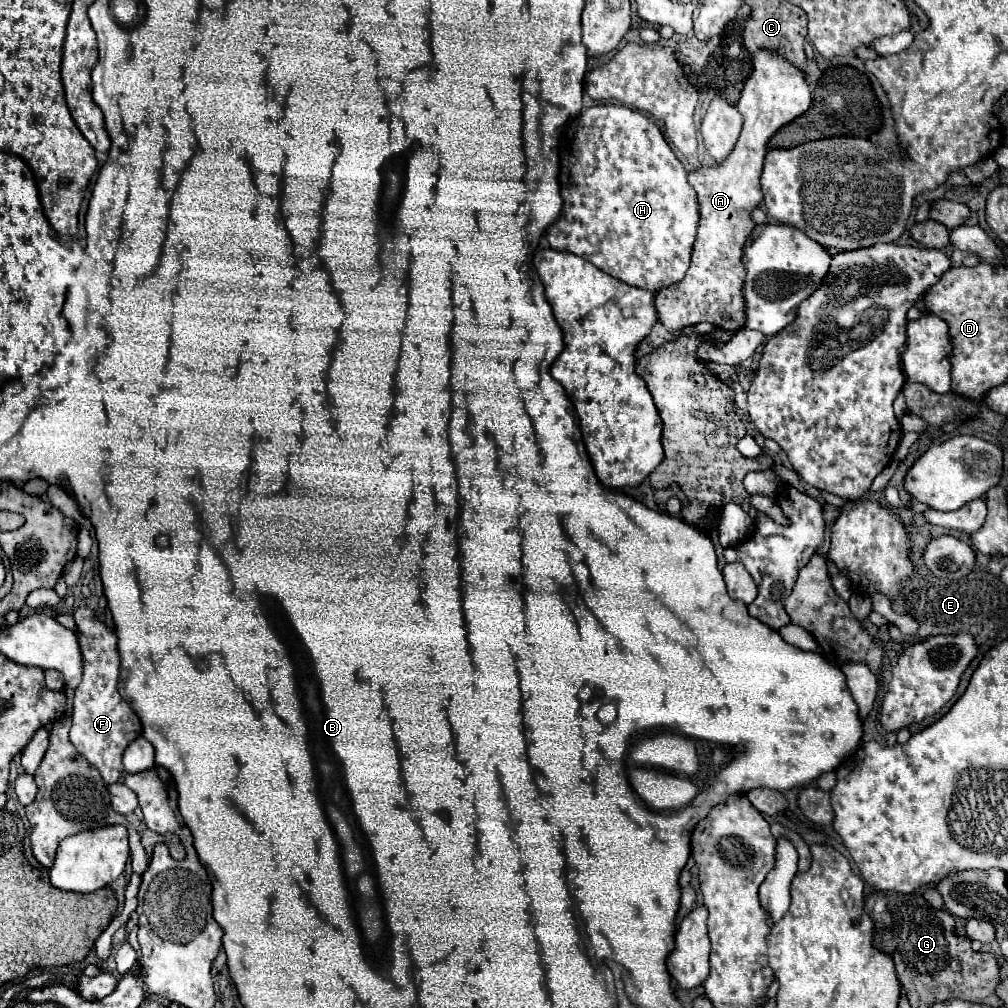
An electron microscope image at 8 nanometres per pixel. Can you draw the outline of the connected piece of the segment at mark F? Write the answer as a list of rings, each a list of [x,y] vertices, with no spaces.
[[[79,608],[73,612],[73,616],[77,622],[77,636],[83,652],[83,680],[75,690],[73,700],[71,742],[99,770],[105,784],[113,784],[123,774],[121,756],[125,748],[141,734],[141,722],[117,690],[121,668],[117,634],[107,628],[89,608]]]

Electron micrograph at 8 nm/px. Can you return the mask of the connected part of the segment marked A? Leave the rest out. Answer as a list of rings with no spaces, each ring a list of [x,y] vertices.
[[[765,50],[757,52],[753,58],[753,74],[745,82],[737,104],[739,112],[743,114],[743,130],[733,152],[729,154],[729,160],[723,160],[711,168],[701,166],[689,172],[689,182],[699,196],[701,214],[691,266],[679,284],[663,288],[655,296],[659,320],[669,332],[679,332],[685,326],[699,322],[709,322],[729,332],[737,332],[741,326],[745,326],[745,266],[741,258],[745,240],[755,228],[751,212],[763,200],[759,178],[765,154],[769,150],[767,144],[781,126],[807,112],[809,106],[811,94],[805,82],[805,74],[779,54]]]

